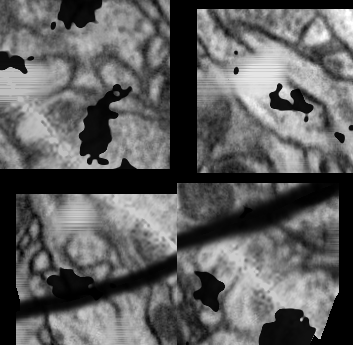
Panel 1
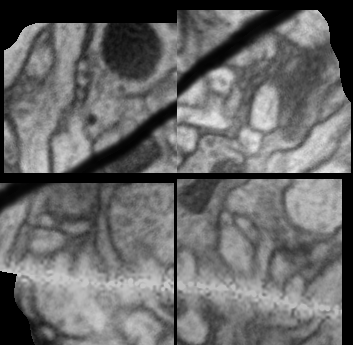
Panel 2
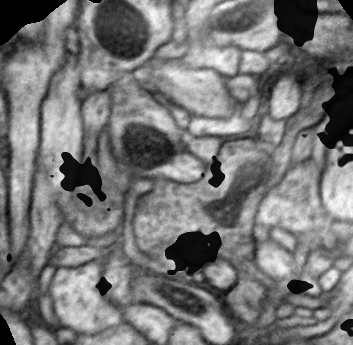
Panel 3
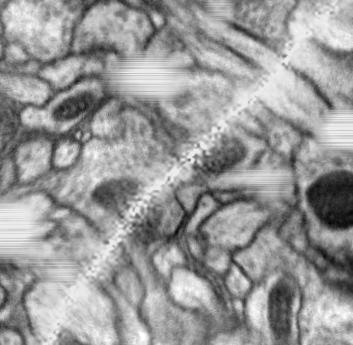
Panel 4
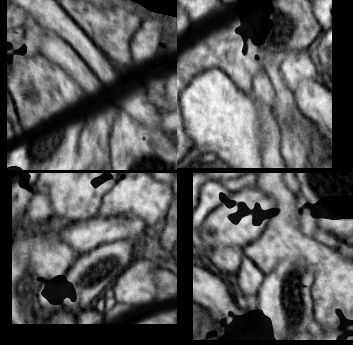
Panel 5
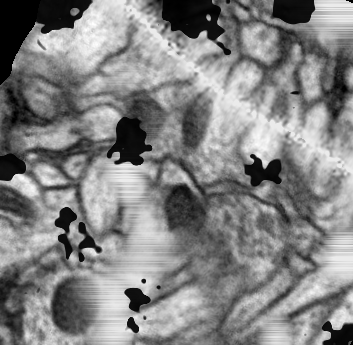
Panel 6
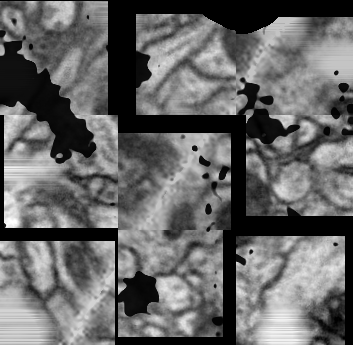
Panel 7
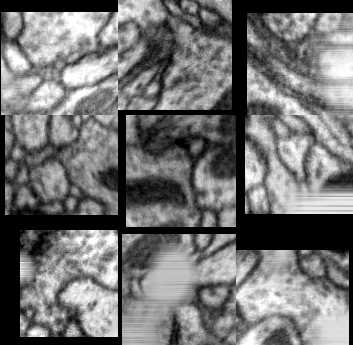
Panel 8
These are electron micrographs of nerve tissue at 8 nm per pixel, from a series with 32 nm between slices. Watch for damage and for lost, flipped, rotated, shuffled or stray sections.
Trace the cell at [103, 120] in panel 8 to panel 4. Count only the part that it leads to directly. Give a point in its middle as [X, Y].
[107, 123]

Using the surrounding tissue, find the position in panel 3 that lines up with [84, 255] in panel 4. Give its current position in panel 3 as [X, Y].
[285, 201]

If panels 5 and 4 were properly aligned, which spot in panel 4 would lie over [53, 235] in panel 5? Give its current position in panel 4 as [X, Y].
[32, 74]

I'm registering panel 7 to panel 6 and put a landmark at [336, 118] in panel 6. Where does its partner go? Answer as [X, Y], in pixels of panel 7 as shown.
[27, 287]

